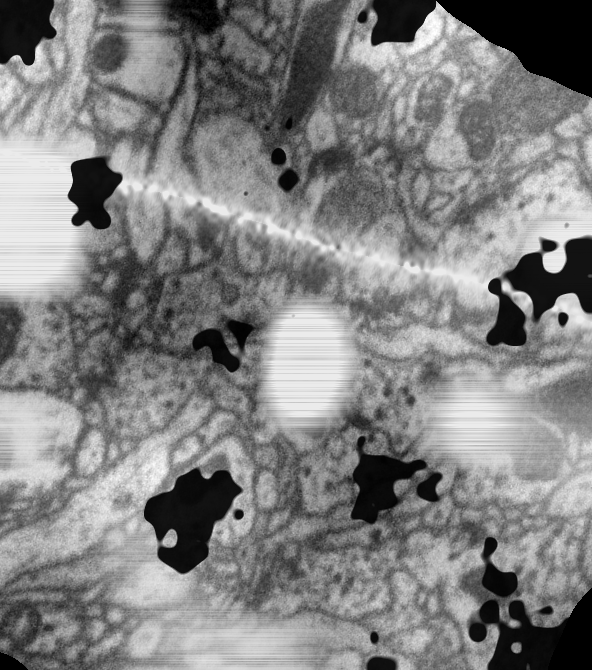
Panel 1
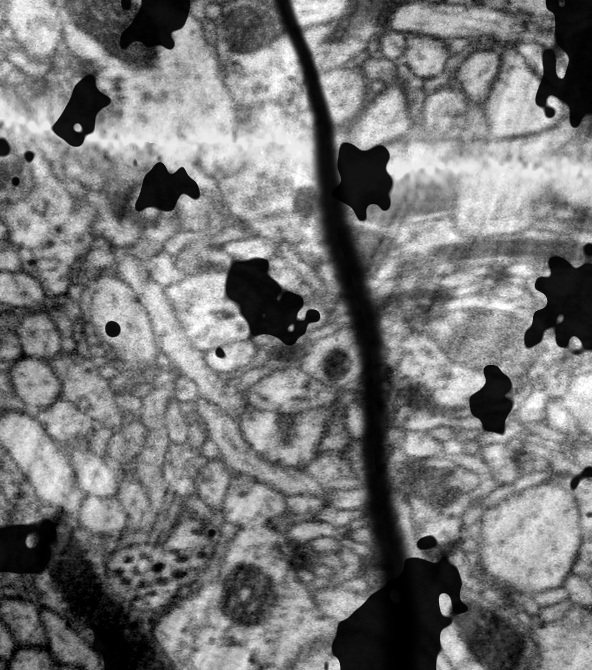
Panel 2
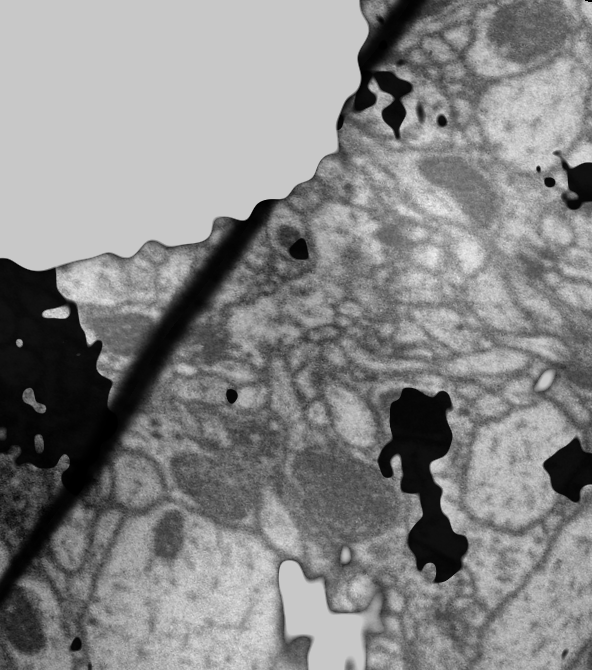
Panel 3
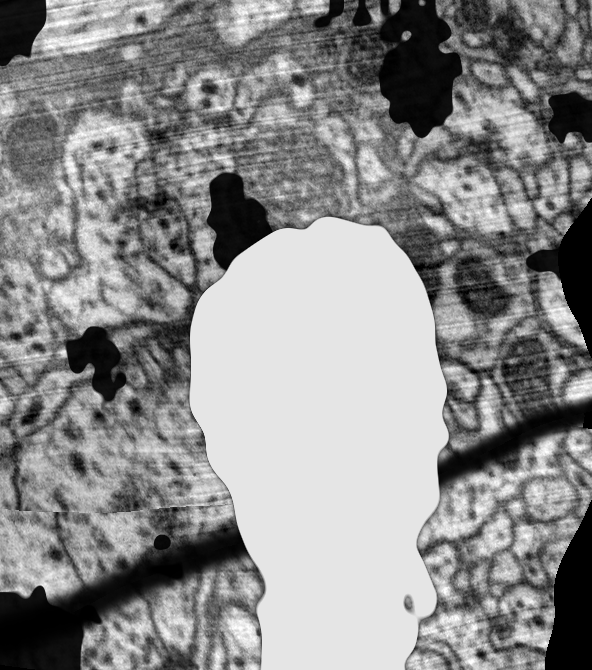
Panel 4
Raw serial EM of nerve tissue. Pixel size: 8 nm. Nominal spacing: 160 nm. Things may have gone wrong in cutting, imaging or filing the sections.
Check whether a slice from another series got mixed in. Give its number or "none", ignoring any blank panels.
4

